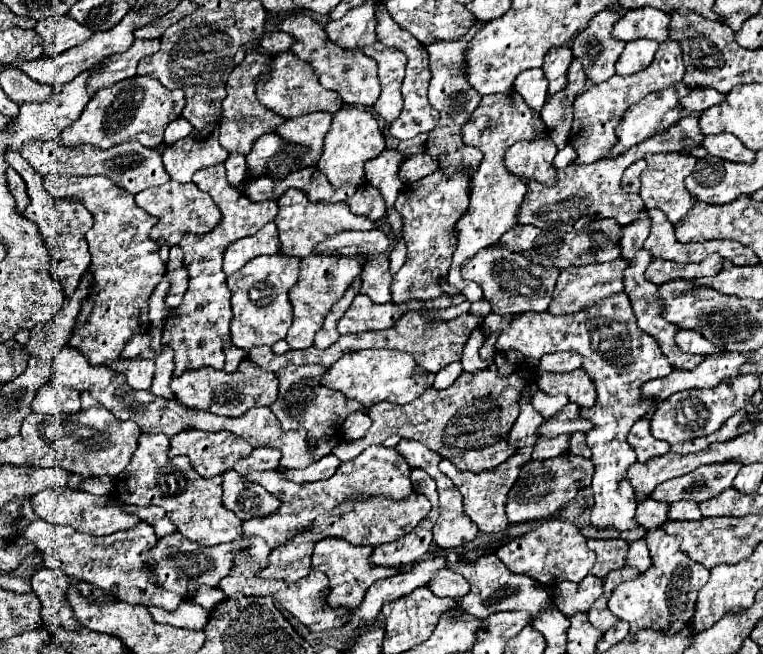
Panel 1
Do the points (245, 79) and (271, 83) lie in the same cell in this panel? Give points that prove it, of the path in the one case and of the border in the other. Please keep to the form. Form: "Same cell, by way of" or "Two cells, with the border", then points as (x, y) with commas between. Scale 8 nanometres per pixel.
Two cells, with the border (272, 56), (269, 72), (256, 80), (257, 99), (263, 107), (278, 113), (286, 120)

